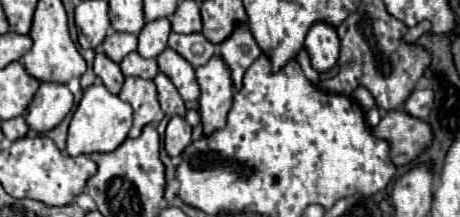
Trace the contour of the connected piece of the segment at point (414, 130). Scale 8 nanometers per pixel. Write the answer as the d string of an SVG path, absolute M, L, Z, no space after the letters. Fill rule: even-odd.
M402 110L386 112L372 132L376 132L380 140L388 140L388 144L392 144L392 164L396 166L410 164L410 160L414 160L432 140L430 124L412 118Z

